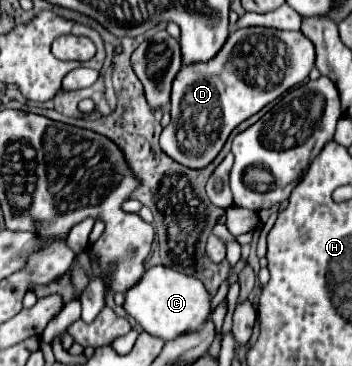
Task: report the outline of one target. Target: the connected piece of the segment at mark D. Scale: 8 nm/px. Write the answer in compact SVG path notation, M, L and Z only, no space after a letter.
M241 28L231 32L223 50L211 62L195 62L195 66L179 70L171 92L171 124L161 132L163 152L189 168L207 166L235 126L291 86L301 84L313 66L315 48L303 32L275 28Z

